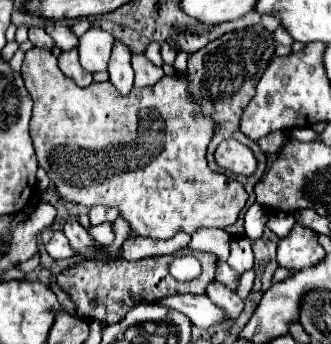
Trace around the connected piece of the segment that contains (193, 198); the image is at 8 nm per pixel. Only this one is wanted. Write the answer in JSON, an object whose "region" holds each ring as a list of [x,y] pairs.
{"region":[[[35,46],[25,52],[21,76],[35,102],[31,138],[37,162],[63,200],[83,206],[115,206],[129,220],[133,234],[161,240],[171,238],[179,230],[193,232],[203,226],[225,228],[235,224],[247,202],[247,192],[237,180],[209,170],[205,152],[215,124],[189,100],[187,78],[183,74],[163,76],[153,88],[133,88],[129,96],[121,96],[109,82],[93,82],[87,88],[79,88],[59,70],[51,50]]]}

